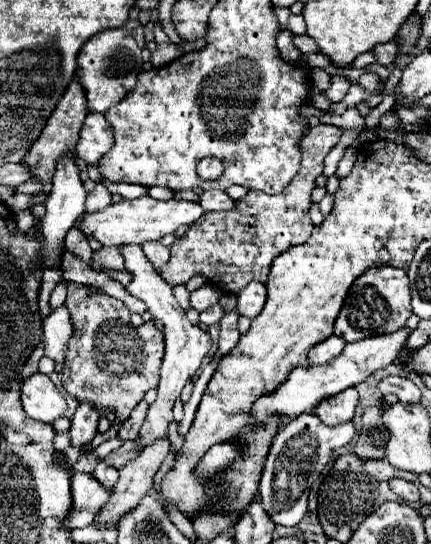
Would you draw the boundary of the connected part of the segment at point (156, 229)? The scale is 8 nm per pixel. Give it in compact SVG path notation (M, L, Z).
M142 196L136 200L120 200L118 204L110 204L98 212L86 212L80 224L80 232L88 238L94 236L102 246L124 246L124 244L142 244L148 240L160 240L166 234L174 234L180 226L194 224L204 214L204 208L186 200L154 200L150 196Z

